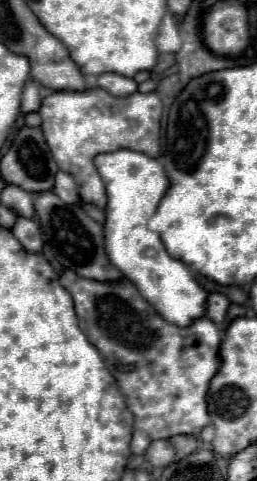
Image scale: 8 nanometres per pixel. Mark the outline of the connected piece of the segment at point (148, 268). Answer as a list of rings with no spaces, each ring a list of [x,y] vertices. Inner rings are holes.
[[[115,150],[95,156],[95,166],[105,184],[105,254],[119,272],[131,280],[141,296],[167,320],[177,326],[189,326],[195,318],[205,314],[207,292],[197,284],[189,266],[171,258],[155,232],[147,228],[149,218],[155,214],[161,196],[169,190],[169,176],[159,160],[135,152]]]

